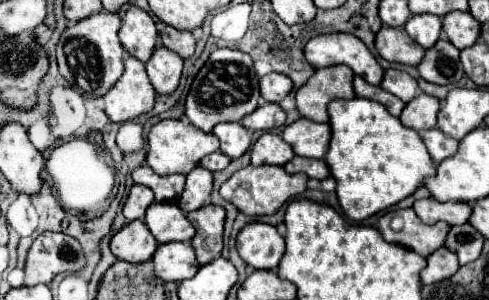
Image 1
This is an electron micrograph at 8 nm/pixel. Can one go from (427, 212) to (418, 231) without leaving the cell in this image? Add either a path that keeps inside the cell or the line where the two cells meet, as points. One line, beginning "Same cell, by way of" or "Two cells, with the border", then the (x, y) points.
Two cells, with the border (413, 208), (422, 222), (429, 225), (447, 222), (451, 227)

